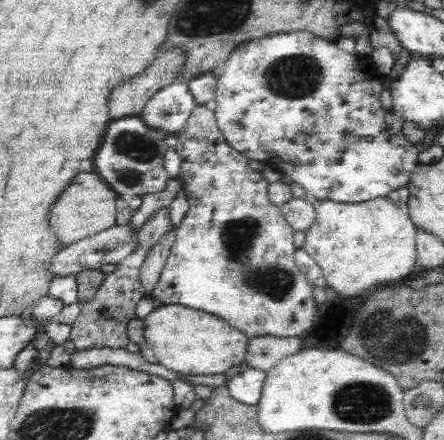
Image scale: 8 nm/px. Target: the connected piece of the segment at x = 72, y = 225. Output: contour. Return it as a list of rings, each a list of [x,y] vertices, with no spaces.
[[[79,173],[71,189],[67,189],[51,209],[51,231],[57,233],[63,247],[83,241],[85,237],[91,237],[103,229],[117,225],[117,201],[119,193],[101,175]]]

